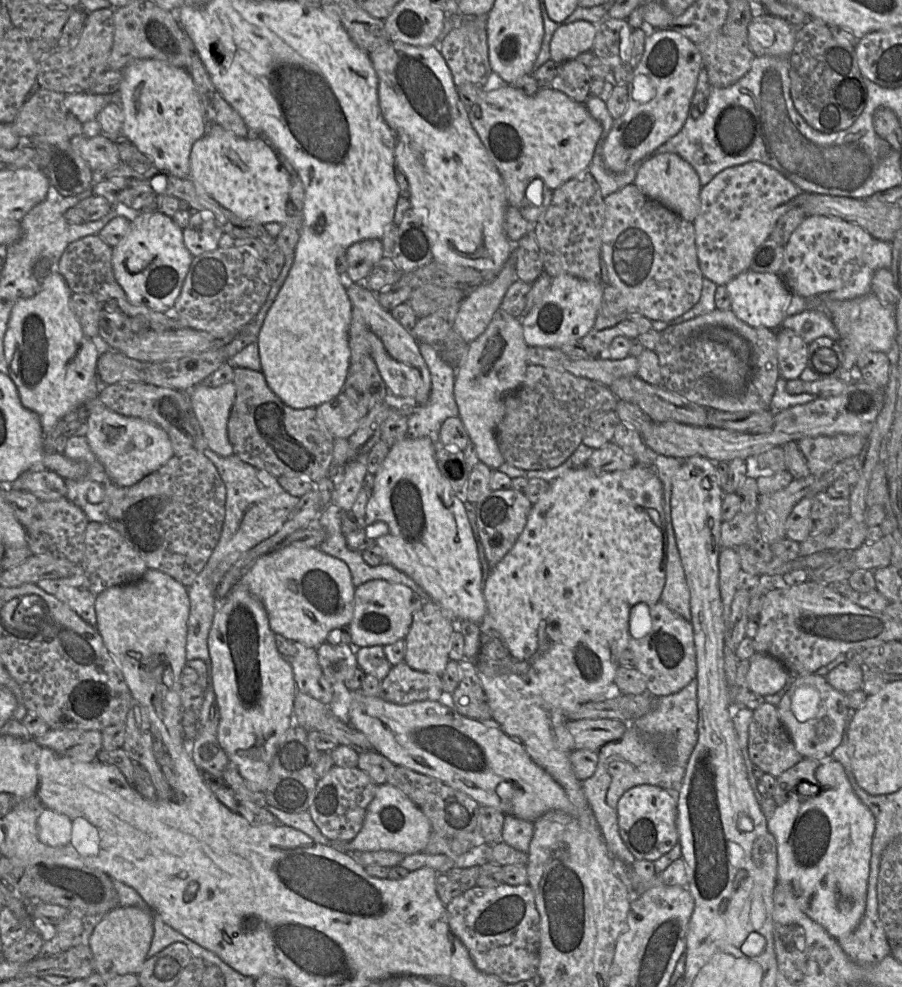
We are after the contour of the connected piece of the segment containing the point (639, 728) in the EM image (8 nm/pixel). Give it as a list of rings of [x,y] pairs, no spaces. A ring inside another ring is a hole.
[[[693,679],[687,686],[674,694],[659,697],[656,700],[654,708],[650,712],[634,720],[627,726],[628,728],[626,732],[620,739],[609,742],[598,750],[598,764],[596,771],[591,777],[582,781],[582,789],[596,818],[603,840],[610,854],[614,858],[617,858],[631,866],[636,859],[624,844],[619,833],[617,814],[618,801],[627,790],[642,784],[661,787],[671,793],[674,793],[676,796],[685,774],[687,762],[698,739],[697,679]],[[662,737],[667,737],[672,741],[673,753],[671,758],[662,755],[658,749],[657,739]]]

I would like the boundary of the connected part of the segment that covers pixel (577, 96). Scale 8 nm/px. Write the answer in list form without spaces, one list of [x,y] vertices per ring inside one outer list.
[[[572,59],[557,64],[556,74],[550,87],[579,103],[585,103],[592,82],[588,67]]]

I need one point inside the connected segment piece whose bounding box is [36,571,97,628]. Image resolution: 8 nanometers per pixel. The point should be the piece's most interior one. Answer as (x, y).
(74, 591)

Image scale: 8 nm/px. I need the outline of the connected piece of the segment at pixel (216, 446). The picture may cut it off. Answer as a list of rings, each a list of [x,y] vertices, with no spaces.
[[[206,379],[194,386],[189,395],[194,415],[208,447],[219,456],[232,455],[233,449],[228,439],[227,423],[235,401],[233,382],[211,387]]]

